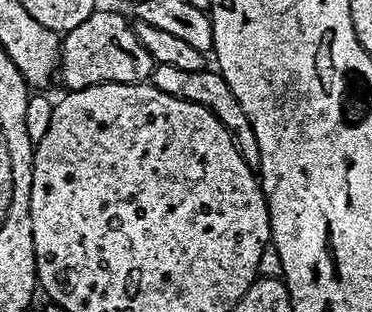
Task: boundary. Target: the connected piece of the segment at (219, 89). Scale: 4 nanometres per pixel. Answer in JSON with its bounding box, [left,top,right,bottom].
[151,64,261,170]

